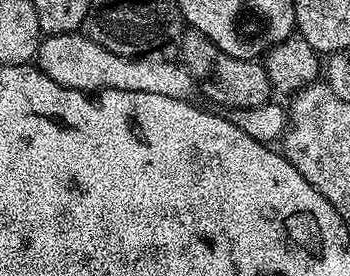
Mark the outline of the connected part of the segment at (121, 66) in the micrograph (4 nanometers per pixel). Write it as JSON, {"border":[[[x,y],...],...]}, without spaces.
{"border":[[[80,32],[44,36],[40,48],[36,51],[35,67],[40,68],[58,86],[66,86],[70,90],[99,94],[105,88],[110,90],[126,90],[142,94],[162,94],[170,98],[188,100],[191,97],[194,77],[183,63],[164,58],[137,58],[123,56],[106,50],[106,46],[98,46],[90,37]]]}

